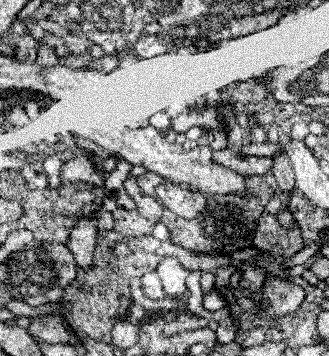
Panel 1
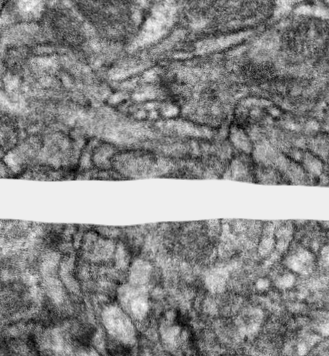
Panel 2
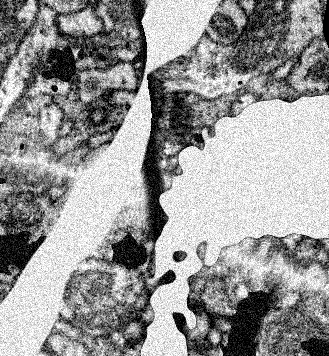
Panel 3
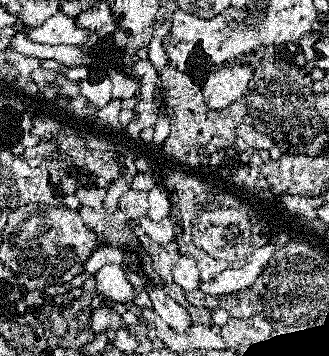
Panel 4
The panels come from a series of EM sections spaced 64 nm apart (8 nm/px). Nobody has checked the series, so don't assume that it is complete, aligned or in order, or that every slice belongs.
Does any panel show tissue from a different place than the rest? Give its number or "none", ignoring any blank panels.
none

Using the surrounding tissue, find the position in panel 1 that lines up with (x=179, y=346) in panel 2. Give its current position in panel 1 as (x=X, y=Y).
(x=214, y=310)

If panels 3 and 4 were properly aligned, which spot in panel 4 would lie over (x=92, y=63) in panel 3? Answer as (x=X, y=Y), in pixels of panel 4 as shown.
(x=57, y=71)

